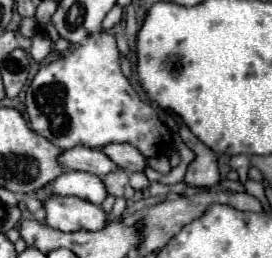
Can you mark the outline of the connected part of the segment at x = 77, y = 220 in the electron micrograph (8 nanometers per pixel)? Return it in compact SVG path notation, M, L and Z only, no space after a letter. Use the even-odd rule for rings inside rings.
M52 194L42 204L42 208L46 212L44 222L60 232L76 232L82 228L100 230L108 222L108 216L102 212L100 206L94 206L76 196Z

